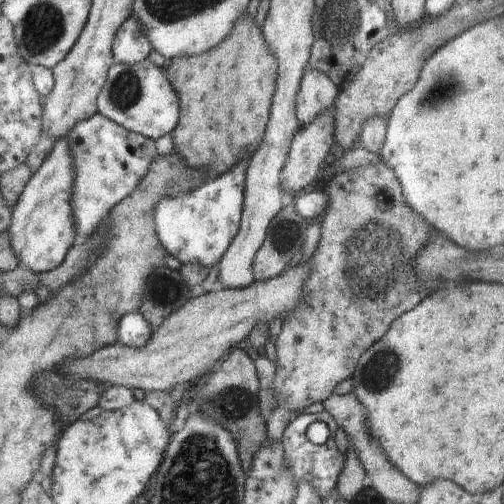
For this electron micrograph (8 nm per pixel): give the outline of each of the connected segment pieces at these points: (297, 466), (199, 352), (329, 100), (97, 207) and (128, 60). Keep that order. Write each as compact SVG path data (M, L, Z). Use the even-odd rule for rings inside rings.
M322 411L314 414L301 414L300 416L292 419L284 429L282 435L282 446L284 448L284 466L294 474L294 482L296 485L300 484L300 480L306 480L310 482L314 490L318 490L320 498L326 498L332 490L334 490L337 478L344 468L345 459L344 454L336 447L334 441L335 433L338 430L334 418L326 411ZM316 420L324 422L330 430L328 440L321 445L314 445L306 436L306 429L312 422Z
M309 259L304 263L293 263L286 270L274 278L264 281L254 281L246 288L225 288L218 291L209 291L207 293L198 292L192 297L190 302L186 302L180 310L174 310L158 328L154 329L154 334L150 342L144 348L129 347L118 342L106 346L102 352L94 353L94 358L74 358L70 366L66 366L64 372L68 374L86 374L86 378L100 378L100 382L107 386L126 387L131 390L142 388L142 390L152 391L171 391L175 384L186 384L200 379L203 374L211 374L218 366L218 363L226 354L238 346L245 346L249 339L250 332L257 324L264 322L270 324L275 318L284 320L286 314L290 314L300 298L302 298L302 286L310 276L314 264Z
M306 70L296 95L296 118L299 126L308 126L326 110L335 106L339 88L322 72Z
M98 112L70 130L67 136L73 147L76 172L73 206L77 236L86 237L99 230L114 206L134 192L159 154L151 138L126 130Z
M133 16L117 30L113 40L113 58L118 64L136 64L148 59L152 46L146 36L146 28Z

